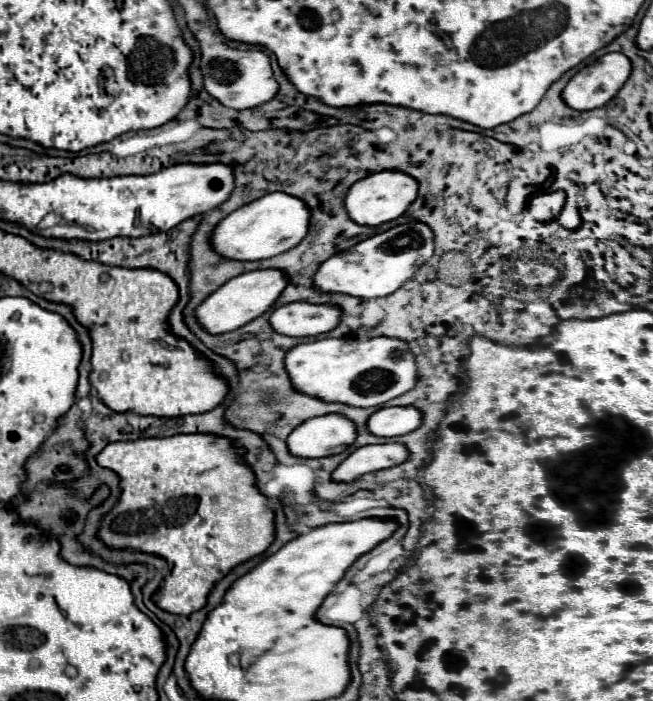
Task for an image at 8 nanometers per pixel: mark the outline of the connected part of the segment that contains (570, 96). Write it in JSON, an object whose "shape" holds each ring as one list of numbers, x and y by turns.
{"shape":[[606,53,580,69,566,85,562,97,578,111,608,105,632,75,632,63,622,53]]}

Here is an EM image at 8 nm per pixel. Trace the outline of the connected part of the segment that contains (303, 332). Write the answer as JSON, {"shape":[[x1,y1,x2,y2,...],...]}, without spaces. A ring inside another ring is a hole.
{"shape":[[288,303,272,313,270,325,282,335,316,337,338,327,338,315,342,315,342,311,330,307,330,303]]}

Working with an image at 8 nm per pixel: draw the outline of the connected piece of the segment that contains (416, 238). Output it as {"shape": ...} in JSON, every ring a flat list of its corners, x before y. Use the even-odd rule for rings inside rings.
{"shape":[[408,221,396,225,384,233,372,235,348,251,340,251,324,261,314,277,314,283,320,291,330,293,348,293,354,297,374,299,394,293,402,287,412,273,424,265,434,255,434,231,422,221]]}

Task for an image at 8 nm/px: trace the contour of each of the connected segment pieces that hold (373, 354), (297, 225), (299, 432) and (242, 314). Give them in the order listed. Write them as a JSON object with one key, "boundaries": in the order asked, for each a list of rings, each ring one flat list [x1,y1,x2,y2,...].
{"boundaries":[[[316,339,300,343,286,353,286,371,292,385,322,401,340,401,354,407,374,407,408,393,418,383,414,353,402,339]],[[276,191,236,209,226,219,222,219,214,229,212,245,216,253,220,253,226,259,236,261,268,259,296,247,306,237,308,227,310,227,310,207,306,207,306,203,302,203,302,199,294,195]],[[320,415,296,427,286,443,292,455,308,459,342,453,356,437,356,423,350,423,346,415]],[[258,269,258,271,248,271,242,273,234,279,230,279,228,283,224,283,218,291,214,291,198,309,196,309,196,317,200,319,200,323,204,325,204,329,208,333,228,333,234,331,246,323,250,323,252,319,260,317,262,313,266,313,278,299,278,295,282,295,282,287,286,287,286,275,282,275,282,271,270,271,270,269]]]}

